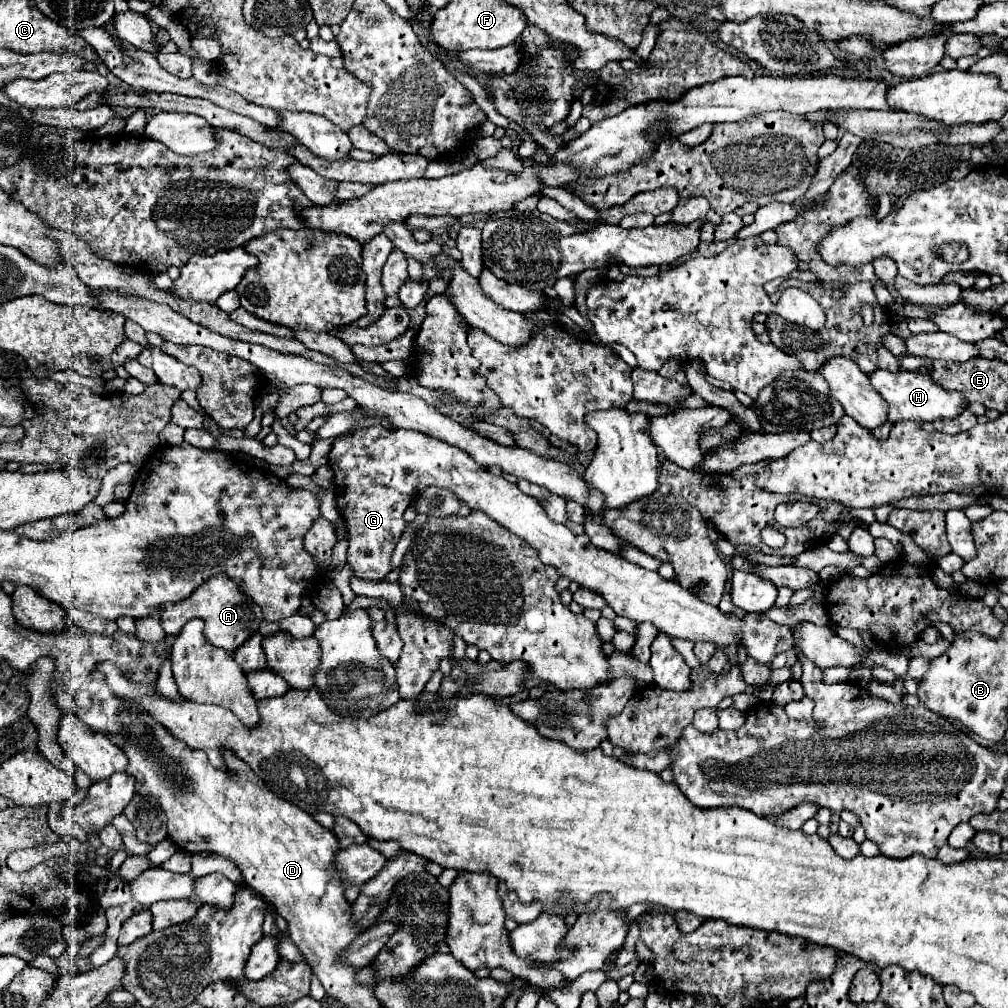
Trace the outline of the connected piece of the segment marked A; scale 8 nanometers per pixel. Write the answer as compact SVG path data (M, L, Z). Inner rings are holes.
M226 575L210 577L182 603L166 605L160 613L160 617L162 617L162 627L170 637L176 635L180 631L180 627L184 627L190 619L202 617L206 621L206 627L204 627L206 639L212 645L222 647L226 651L234 651L236 647L240 647L254 631L258 631L258 625L262 623L260 607L254 605L252 599L248 599L248 595L244 595L240 591L240 587L236 587L236 583L232 583L232 579L228 579Z

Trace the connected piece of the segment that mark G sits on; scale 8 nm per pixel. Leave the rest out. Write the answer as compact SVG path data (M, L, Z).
M381 425L357 430L351 435L336 437L330 449L330 467L334 471L334 491L338 511L348 531L348 563L356 577L382 581L392 571L392 551L406 527L404 511L424 487L444 487L460 497L470 509L484 511L514 535L536 547L542 563L552 565L560 575L570 577L582 587L592 587L604 595L616 615L632 621L650 621L670 637L692 641L712 641L716 645L744 643L750 657L758 663L770 663L776 653L794 647L792 631L786 625L776 625L764 615L748 613L742 621L724 615L718 607L700 601L676 581L668 581L658 571L648 571L614 553L598 549L586 535L574 535L566 525L554 523L540 503L522 493L502 475L480 467L466 451L440 443L420 431L386 429Z

